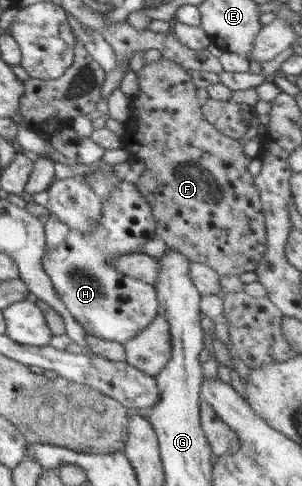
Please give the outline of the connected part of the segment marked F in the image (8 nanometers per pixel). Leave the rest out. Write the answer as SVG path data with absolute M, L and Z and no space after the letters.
M163 57L157 62L145 63L143 67L136 73L139 92L130 103L130 118L125 124L126 127L131 127L131 135L129 135L129 145L124 145L124 149L129 151L142 162L146 163L145 171L135 179L137 189L147 198L151 204L153 215L156 217L157 236L159 241L163 241L163 245L167 245L167 250L174 250L179 253L187 261L195 261L203 263L214 269L218 275L241 275L247 271L255 271L257 263L262 260L267 246L267 233L265 231L265 219L262 211L262 203L260 201L259 191L253 183L254 176L249 172L247 167L253 160L243 153L243 145L236 139L223 135L219 130L212 127L202 115L200 108L202 103L199 103L197 98L197 87L191 81L185 68L177 63L164 59Z

